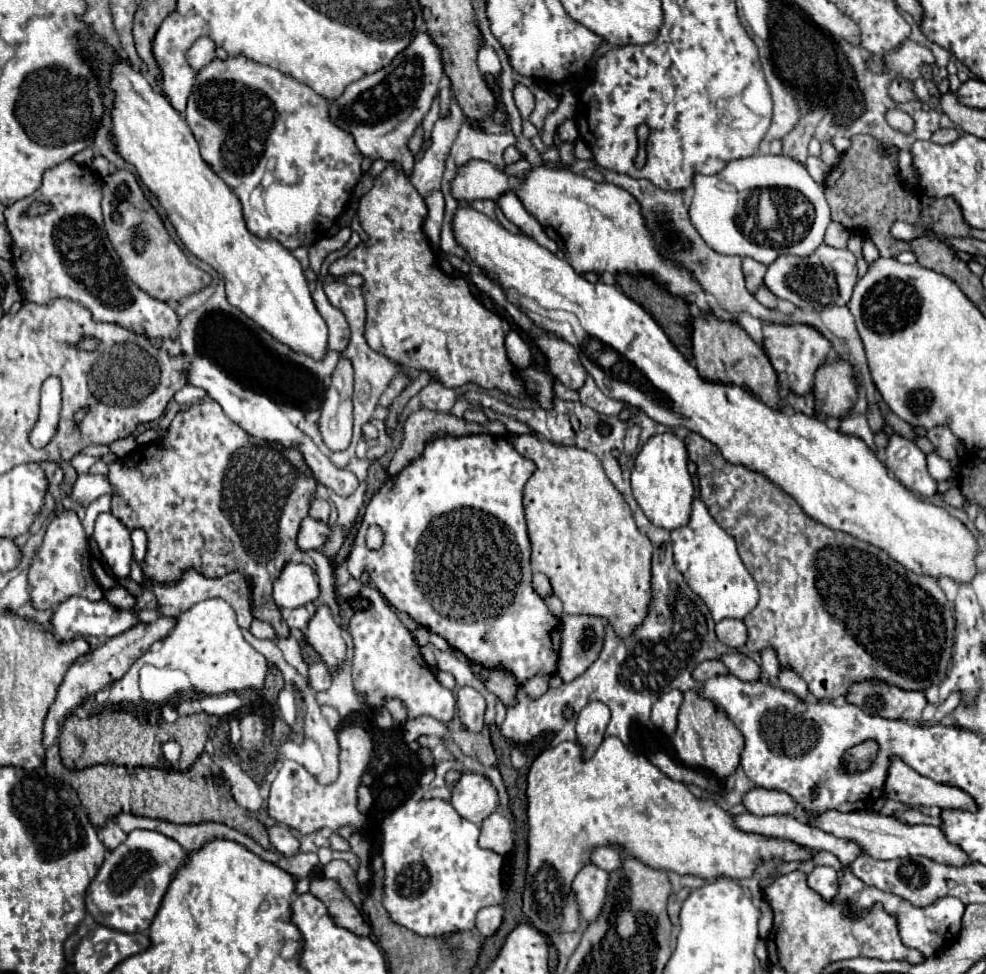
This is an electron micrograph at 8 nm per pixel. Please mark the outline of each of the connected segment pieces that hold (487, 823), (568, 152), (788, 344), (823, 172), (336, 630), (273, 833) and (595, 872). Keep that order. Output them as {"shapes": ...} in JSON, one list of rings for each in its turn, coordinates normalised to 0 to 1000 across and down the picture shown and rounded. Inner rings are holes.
{"shapes":[[[[500,834],[498,838],[494,838],[494,842],[490,842],[488,846],[488,858],[486,858],[486,869],[500,873],[508,879],[512,879],[514,875],[520,873],[520,852],[518,852],[518,844]]],[[[571,146],[571,148],[567,150],[567,162],[569,162],[569,166],[575,168],[575,170],[579,170],[581,164],[583,164],[583,160],[581,160],[581,152],[583,152],[581,146]]],[[[774,333],[776,343],[776,359],[788,382],[790,394],[800,396],[806,405],[820,405],[825,400],[827,382],[833,374],[839,372],[843,353],[827,339],[814,333],[794,335],[794,333]]],[[[820,160],[820,162],[818,162],[818,177],[823,179],[823,183],[825,183],[829,189],[833,189],[833,187],[839,183],[839,179],[843,177],[843,172],[841,172],[835,164],[831,164],[831,162],[827,162],[827,160]]],[[[326,622],[322,626],[322,630],[315,634],[311,649],[309,649],[309,655],[336,690],[346,686],[346,682],[350,680],[352,663],[348,659],[346,645],[338,637],[336,626],[332,622]]],[[[285,846],[277,848],[273,850],[273,858],[275,858],[275,867],[279,869],[279,873],[287,875],[287,879],[299,879],[299,875],[303,875],[303,864],[293,850]]],[[[603,887],[593,889],[581,903],[581,916],[585,920],[587,936],[595,947],[603,945],[603,940],[612,936],[612,928],[616,924],[616,908],[618,897]]]]}

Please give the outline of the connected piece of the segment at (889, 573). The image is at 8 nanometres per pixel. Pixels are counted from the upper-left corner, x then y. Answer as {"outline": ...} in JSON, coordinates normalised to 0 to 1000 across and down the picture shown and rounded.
{"outline":[[[699,444],[695,450],[697,456],[697,466],[699,470],[707,476],[707,491],[709,491],[709,505],[711,505],[711,513],[717,517],[721,530],[725,532],[725,536],[747,554],[747,561],[752,565],[752,575],[758,581],[758,585],[762,587],[762,591],[768,598],[768,606],[770,606],[770,618],[766,622],[764,628],[760,628],[754,637],[754,641],[758,643],[760,655],[758,655],[758,667],[760,669],[772,669],[776,665],[786,667],[788,678],[794,686],[802,686],[806,688],[820,704],[820,710],[829,717],[829,719],[847,719],[851,715],[857,715],[863,706],[863,702],[871,700],[871,698],[891,698],[916,708],[940,708],[946,702],[954,702],[960,694],[960,688],[965,686],[965,669],[967,669],[967,653],[969,653],[969,637],[967,637],[967,626],[956,610],[956,606],[952,604],[952,598],[948,593],[942,591],[930,591],[924,585],[916,583],[914,579],[906,577],[902,573],[900,567],[896,567],[889,561],[883,561],[879,556],[873,556],[857,546],[847,546],[839,540],[835,540],[833,536],[825,534],[823,530],[818,530],[812,520],[798,507],[792,505],[792,501],[788,497],[784,497],[778,489],[774,489],[772,485],[760,483],[758,478],[752,476],[739,476],[731,464],[717,454],[713,448]]]}

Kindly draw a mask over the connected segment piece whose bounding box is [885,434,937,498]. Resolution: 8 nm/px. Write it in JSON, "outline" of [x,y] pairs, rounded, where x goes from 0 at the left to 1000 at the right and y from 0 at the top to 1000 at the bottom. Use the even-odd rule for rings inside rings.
{"outline":[[[906,446],[898,462],[898,478],[924,505],[944,511],[950,505],[950,495],[942,489],[938,466],[920,450]]]}

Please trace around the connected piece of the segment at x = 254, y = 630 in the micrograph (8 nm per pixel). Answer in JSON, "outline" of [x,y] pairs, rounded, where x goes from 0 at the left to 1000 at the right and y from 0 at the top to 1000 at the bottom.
{"outline":[[[257,637],[255,639],[255,651],[259,655],[273,655],[273,657],[279,657],[279,647],[275,645],[275,641],[267,639],[267,637]]]}

